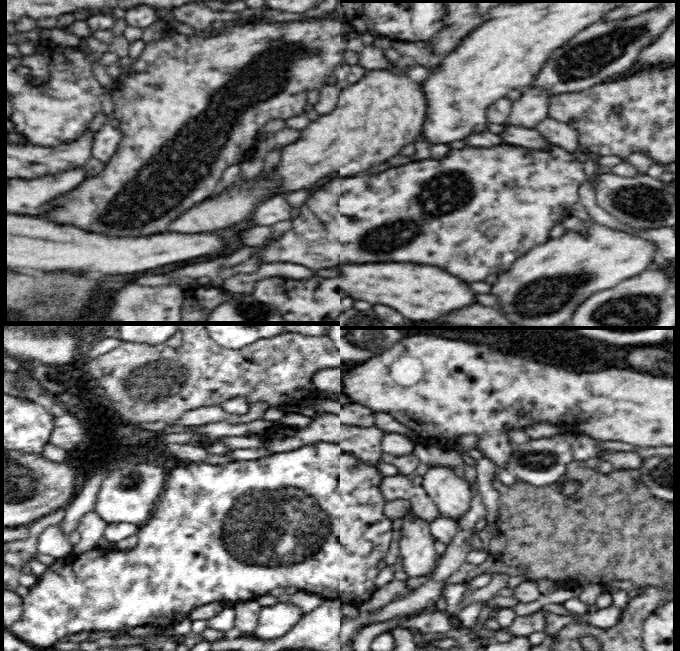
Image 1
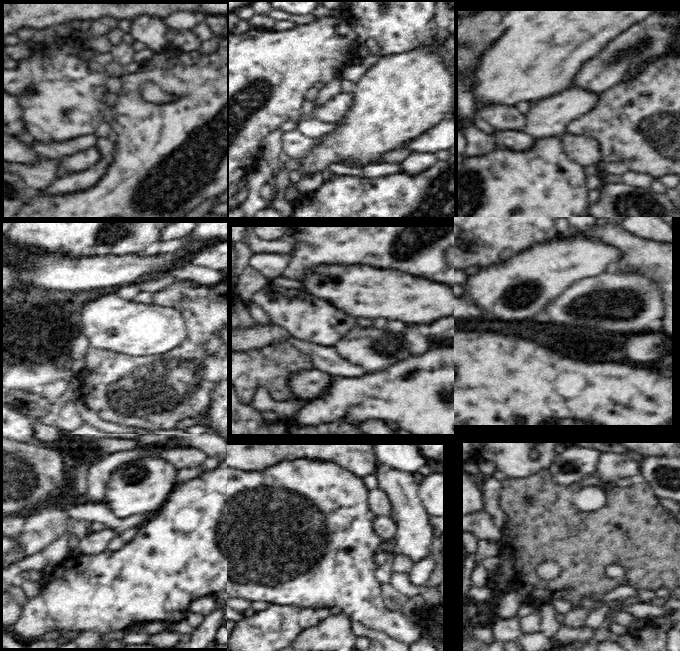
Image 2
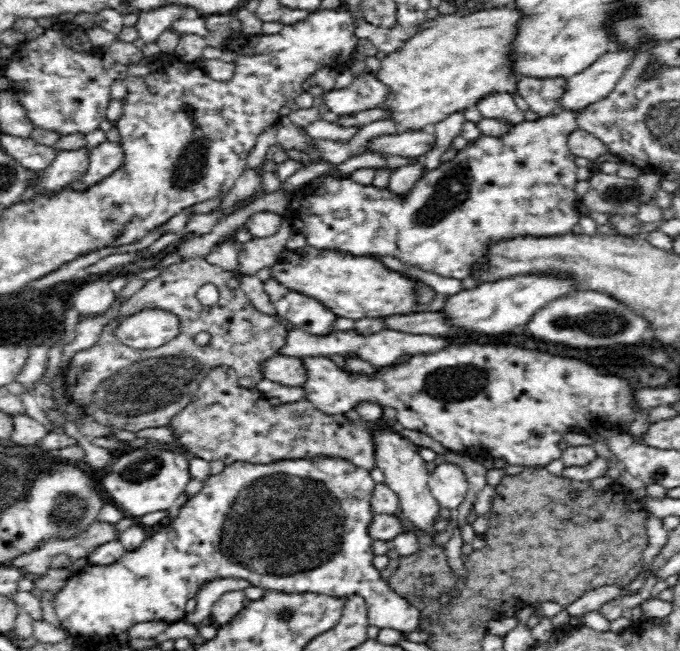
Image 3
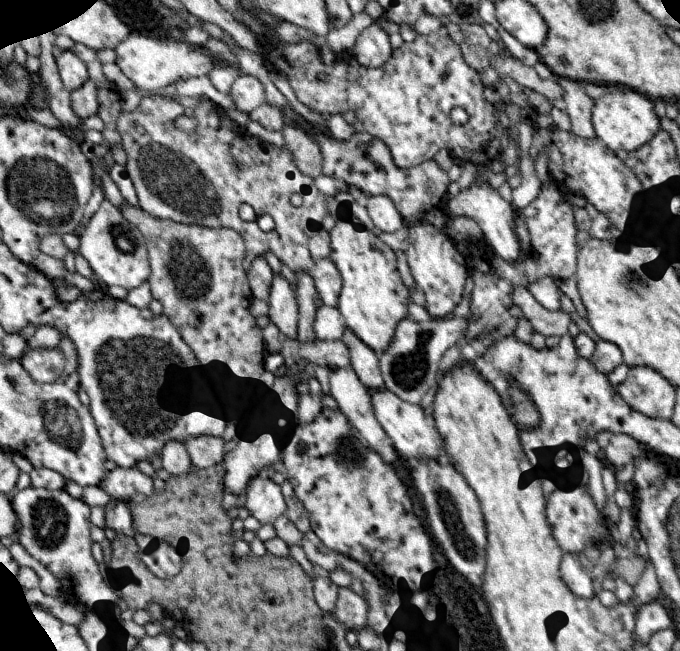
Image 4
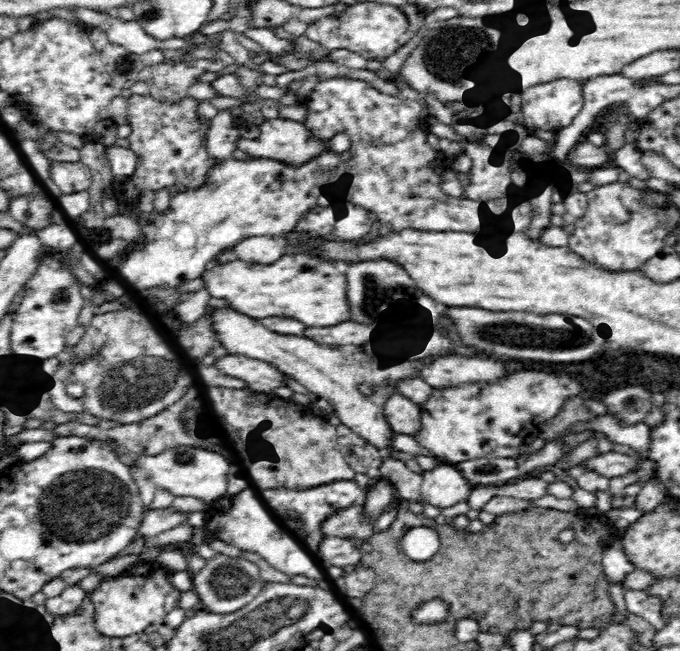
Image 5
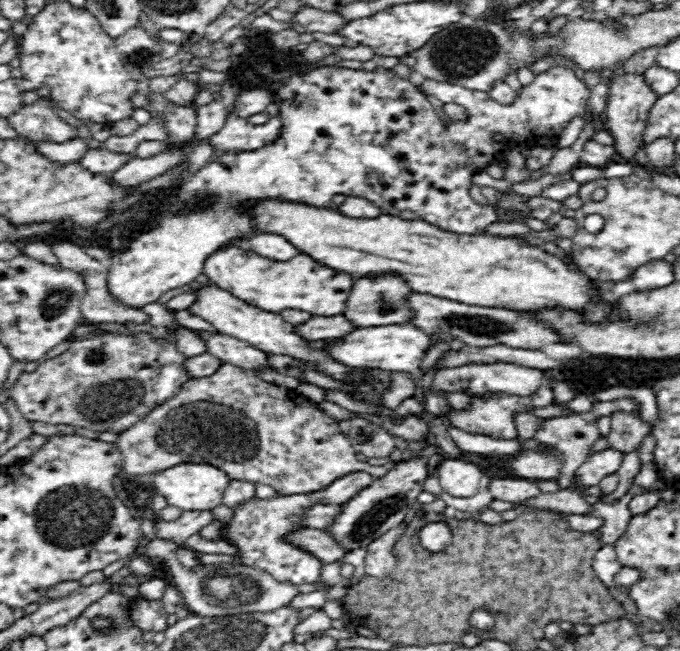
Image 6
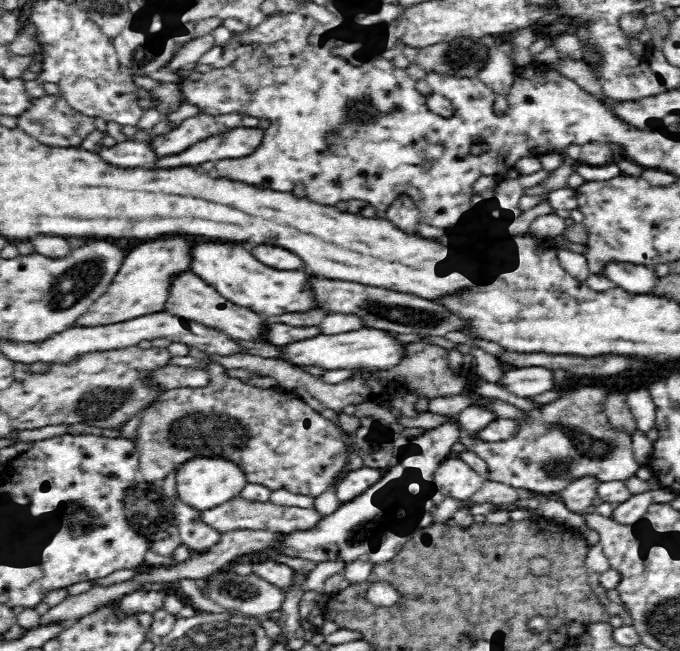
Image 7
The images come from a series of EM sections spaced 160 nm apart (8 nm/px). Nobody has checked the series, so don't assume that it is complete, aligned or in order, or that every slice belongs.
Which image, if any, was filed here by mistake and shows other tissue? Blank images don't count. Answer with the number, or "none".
none

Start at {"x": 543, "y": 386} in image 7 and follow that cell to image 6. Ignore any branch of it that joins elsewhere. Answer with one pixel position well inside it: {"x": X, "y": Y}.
{"x": 504, "y": 378}

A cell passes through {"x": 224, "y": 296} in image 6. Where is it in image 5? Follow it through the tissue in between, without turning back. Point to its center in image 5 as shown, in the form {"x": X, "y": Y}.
{"x": 327, "y": 372}

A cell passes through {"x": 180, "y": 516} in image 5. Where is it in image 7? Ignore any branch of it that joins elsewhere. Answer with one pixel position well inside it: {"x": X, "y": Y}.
{"x": 238, "y": 514}

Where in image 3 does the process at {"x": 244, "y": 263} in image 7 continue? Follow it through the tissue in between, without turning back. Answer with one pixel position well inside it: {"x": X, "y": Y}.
{"x": 357, "y": 287}

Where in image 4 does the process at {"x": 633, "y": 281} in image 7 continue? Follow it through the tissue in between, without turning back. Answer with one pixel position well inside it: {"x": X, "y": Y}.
{"x": 578, "y": 581}

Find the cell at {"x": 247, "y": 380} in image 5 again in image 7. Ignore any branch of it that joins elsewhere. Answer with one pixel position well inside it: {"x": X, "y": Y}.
{"x": 75, "y": 342}

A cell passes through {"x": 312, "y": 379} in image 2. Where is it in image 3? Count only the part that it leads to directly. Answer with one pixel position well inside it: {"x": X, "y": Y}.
{"x": 288, "y": 371}

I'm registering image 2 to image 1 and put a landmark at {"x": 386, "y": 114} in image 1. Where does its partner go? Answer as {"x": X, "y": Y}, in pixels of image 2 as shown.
{"x": 394, "y": 112}

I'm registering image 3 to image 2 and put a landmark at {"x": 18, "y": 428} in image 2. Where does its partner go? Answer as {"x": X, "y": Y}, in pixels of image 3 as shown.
{"x": 16, "y": 423}

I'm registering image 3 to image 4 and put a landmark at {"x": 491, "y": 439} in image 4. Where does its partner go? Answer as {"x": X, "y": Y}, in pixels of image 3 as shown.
{"x": 515, "y": 254}

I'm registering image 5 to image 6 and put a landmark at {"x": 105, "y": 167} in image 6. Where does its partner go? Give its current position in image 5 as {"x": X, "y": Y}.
{"x": 93, "y": 176}

